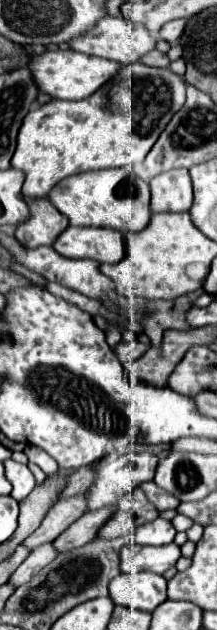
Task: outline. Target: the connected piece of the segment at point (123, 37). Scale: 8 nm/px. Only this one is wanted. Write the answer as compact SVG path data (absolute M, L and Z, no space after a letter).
M104 17L98 21L98 25L88 31L84 37L76 37L70 41L70 47L74 51L92 55L92 57L102 57L108 61L116 61L120 65L128 65L128 63L136 63L140 61L146 53L150 53L152 49L156 49L156 37L152 33L146 31L144 25L138 25L134 21L126 21L124 17Z

